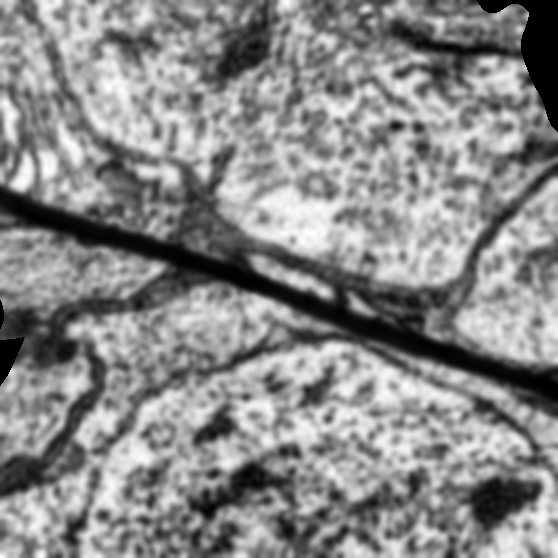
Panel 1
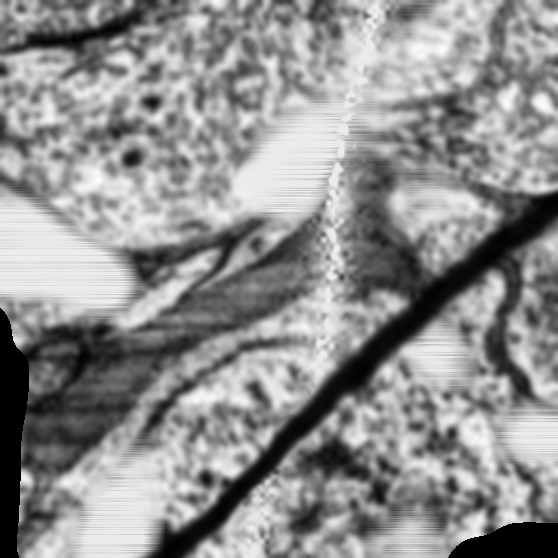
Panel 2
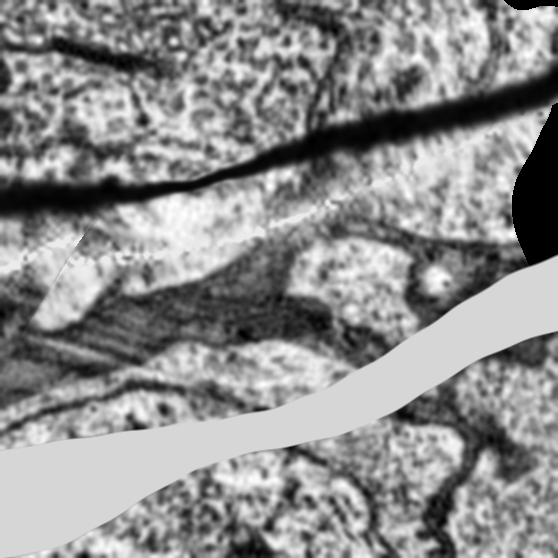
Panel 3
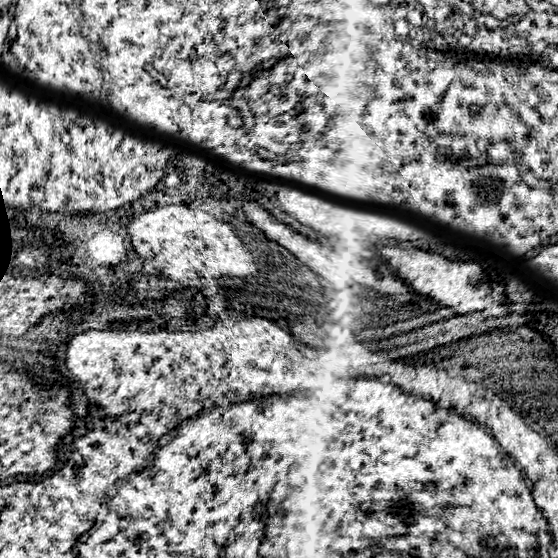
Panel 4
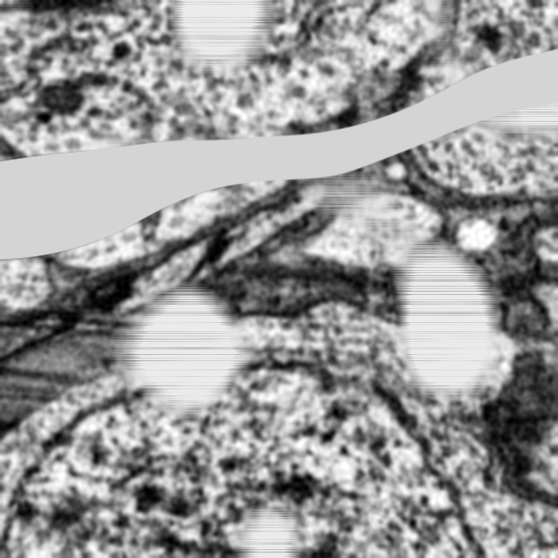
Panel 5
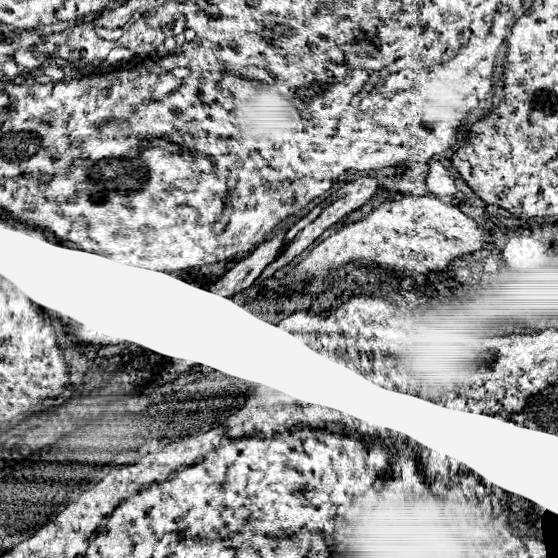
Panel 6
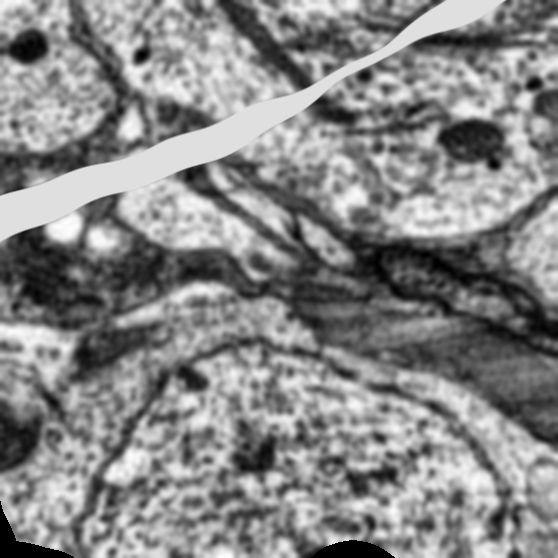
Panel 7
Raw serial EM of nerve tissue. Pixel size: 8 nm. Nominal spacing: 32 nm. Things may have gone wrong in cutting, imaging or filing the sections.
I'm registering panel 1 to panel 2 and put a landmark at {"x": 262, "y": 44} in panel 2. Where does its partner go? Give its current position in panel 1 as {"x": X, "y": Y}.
{"x": 277, "y": 102}

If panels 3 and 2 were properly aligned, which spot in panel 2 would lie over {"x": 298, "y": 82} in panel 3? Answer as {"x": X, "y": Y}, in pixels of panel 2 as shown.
{"x": 289, "y": 18}

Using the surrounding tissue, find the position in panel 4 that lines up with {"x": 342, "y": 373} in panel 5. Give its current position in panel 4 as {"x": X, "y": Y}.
{"x": 252, "y": 395}

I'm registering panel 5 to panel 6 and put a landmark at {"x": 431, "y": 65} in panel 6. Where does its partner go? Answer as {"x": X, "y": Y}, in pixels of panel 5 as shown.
{"x": 379, "y": 1}

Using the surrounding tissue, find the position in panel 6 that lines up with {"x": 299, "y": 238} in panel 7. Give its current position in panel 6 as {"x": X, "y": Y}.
{"x": 284, "y": 251}

